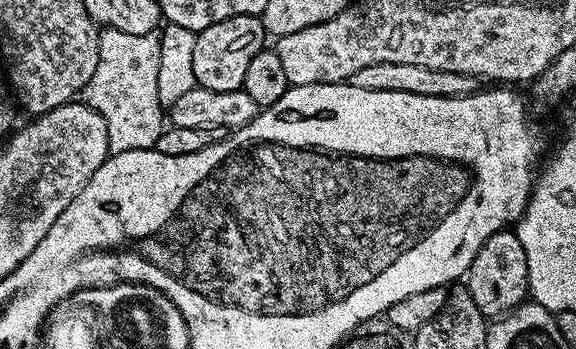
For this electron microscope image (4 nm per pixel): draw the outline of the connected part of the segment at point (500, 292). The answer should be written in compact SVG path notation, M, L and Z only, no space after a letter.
M504 230L493 234L477 250L477 258L467 267L465 287L473 294L477 310L488 318L498 318L518 308L528 299L529 262L525 262L525 246L521 246L518 231Z

